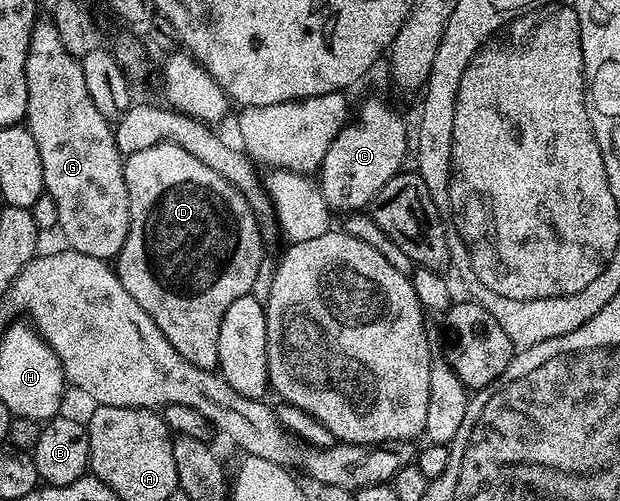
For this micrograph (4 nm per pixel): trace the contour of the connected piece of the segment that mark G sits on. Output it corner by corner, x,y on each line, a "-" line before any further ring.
39,16
34,22
26,56
26,82
28,107
24,124
30,130
32,139
36,139
44,171
45,192
58,208
58,229
66,236
65,244
101,261
117,258
130,230
130,200
124,179
124,154
116,147
111,122
100,115
100,111
96,111
96,103
92,103
92,95
88,95
81,60
68,55
60,39
60,31
49,16

